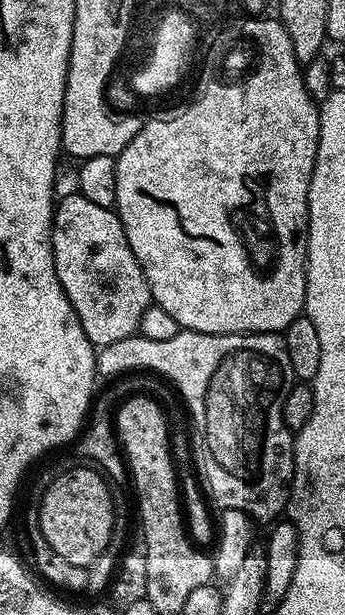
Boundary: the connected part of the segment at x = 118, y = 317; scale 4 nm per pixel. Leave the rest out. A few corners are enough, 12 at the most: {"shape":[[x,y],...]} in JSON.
{"shape":[[80,192],[53,210],[57,279],[92,345],[153,304],[118,213]]}

